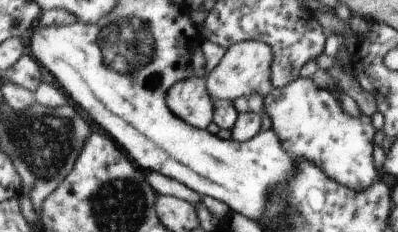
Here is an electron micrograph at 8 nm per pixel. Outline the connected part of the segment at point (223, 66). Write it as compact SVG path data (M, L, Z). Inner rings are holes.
M241 41L227 48L219 63L204 77L205 89L213 104L217 99L232 101L249 93L257 93L264 98L273 88L269 81L271 60L271 49L263 41Z

